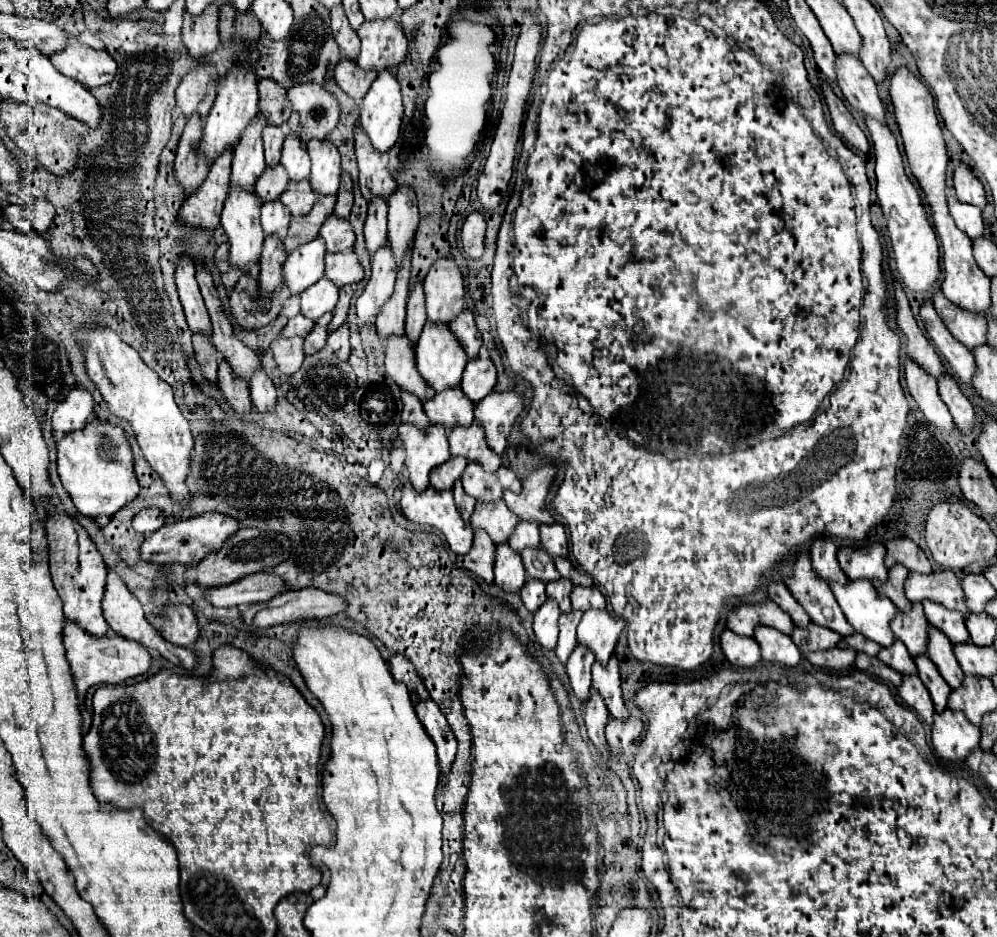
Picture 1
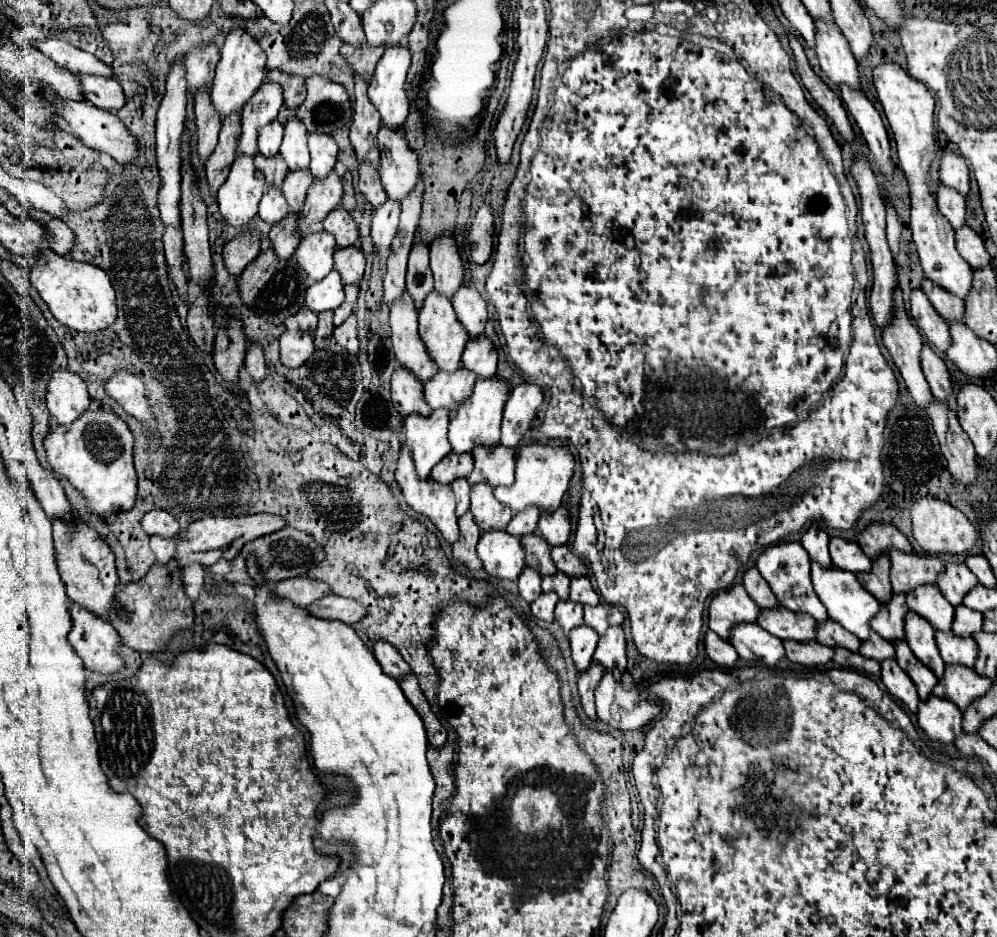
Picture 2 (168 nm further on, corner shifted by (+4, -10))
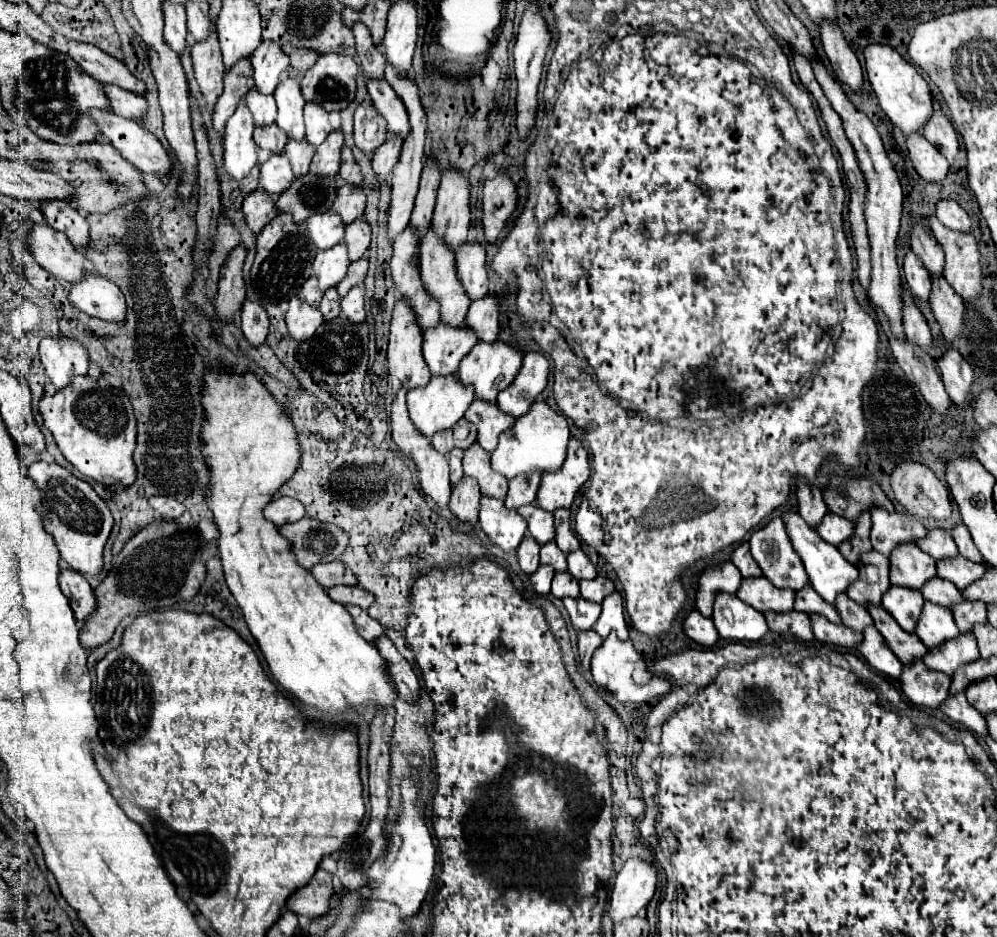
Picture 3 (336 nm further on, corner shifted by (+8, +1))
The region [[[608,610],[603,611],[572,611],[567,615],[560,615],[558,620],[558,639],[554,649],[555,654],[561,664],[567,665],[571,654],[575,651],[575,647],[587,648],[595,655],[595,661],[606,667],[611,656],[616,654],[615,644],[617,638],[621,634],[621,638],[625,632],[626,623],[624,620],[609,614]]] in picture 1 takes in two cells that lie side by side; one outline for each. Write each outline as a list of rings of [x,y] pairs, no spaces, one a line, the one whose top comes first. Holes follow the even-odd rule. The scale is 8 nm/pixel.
[[[608,610],[586,611],[576,628],[576,643],[595,655],[595,661],[606,667],[611,656],[616,654],[615,644],[625,632],[624,620],[609,614]]]
[[[572,611],[567,615],[559,616],[558,639],[554,652],[561,664],[567,665],[567,661],[578,645],[576,643],[576,628],[578,628],[582,616],[583,612],[581,611]]]

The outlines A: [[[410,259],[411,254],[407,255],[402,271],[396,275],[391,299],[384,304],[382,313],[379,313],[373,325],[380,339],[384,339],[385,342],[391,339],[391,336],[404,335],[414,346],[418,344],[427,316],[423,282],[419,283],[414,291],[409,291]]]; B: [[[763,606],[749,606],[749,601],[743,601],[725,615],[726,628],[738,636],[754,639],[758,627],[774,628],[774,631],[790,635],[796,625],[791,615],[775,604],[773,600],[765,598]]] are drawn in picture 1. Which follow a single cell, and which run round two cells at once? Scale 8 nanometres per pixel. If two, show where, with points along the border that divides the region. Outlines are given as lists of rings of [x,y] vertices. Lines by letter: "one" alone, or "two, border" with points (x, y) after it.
A: two, border (410, 291), (407, 294), (405, 303), (404, 334)
B: one

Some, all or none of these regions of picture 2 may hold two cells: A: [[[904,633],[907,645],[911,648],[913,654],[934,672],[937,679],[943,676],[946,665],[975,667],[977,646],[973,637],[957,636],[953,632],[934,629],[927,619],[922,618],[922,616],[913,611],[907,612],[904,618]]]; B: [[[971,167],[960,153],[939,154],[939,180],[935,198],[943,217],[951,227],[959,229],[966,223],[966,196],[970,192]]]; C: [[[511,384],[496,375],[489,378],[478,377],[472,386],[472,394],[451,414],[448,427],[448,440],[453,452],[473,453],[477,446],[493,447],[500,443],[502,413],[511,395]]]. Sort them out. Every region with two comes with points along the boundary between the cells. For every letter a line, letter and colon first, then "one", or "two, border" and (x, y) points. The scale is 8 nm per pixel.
A: two, border (934, 629), (935, 645), (945, 665)
B: two, border (939, 182), (957, 189), (965, 197)
C: one

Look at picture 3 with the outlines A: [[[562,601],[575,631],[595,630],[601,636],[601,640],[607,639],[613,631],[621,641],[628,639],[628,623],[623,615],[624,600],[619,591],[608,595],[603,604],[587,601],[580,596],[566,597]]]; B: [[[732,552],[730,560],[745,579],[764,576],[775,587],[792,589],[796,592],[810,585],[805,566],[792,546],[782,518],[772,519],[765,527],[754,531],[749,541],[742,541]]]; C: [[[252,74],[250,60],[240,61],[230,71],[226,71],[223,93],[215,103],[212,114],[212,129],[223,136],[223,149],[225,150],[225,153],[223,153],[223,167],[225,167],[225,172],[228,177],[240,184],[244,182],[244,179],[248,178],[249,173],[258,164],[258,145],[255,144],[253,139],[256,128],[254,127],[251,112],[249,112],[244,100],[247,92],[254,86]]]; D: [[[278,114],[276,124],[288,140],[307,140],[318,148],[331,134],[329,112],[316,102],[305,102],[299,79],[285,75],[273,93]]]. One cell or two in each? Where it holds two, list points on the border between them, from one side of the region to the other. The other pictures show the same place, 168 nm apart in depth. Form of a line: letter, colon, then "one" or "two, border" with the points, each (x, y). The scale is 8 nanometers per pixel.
A: two, border (602, 604), (599, 615), (592, 626), (593, 629)
B: two, border (748, 541), (749, 550), (763, 575)
C: two, border (243, 100), (235, 107), (235, 110), (226, 121), (224, 136)
D: two, border (306, 102), (303, 108), (305, 139)

